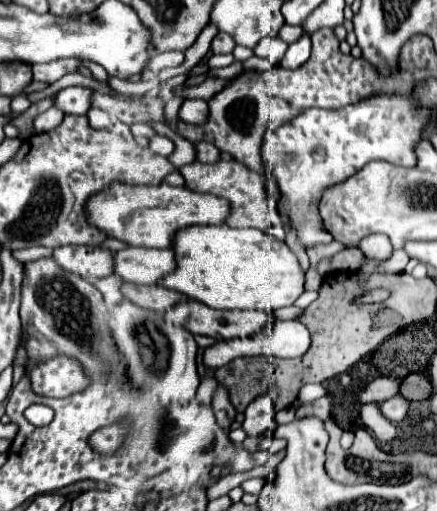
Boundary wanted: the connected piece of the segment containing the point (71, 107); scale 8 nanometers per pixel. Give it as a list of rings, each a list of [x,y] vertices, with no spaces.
[[[66,87],[58,91],[56,107],[62,109],[66,115],[86,115],[90,109],[90,93],[94,93],[94,89],[90,87]]]

